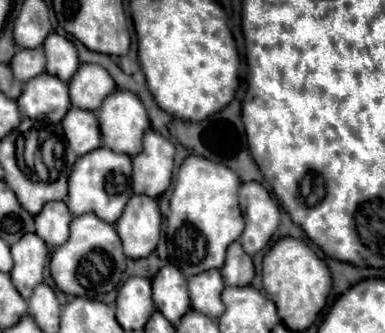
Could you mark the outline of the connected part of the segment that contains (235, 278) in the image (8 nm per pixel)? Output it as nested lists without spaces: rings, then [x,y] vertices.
[[[233,242],[227,248],[227,260],[221,268],[221,276],[227,286],[247,286],[253,280],[255,270],[253,270],[251,256],[245,254],[239,242]]]

